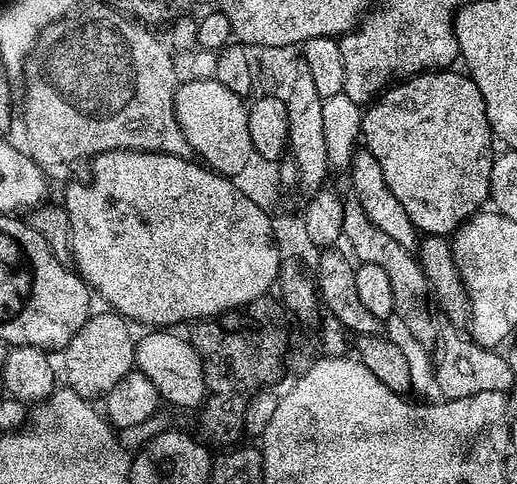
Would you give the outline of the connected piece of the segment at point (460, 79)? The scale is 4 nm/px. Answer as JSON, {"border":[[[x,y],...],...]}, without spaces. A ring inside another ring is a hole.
{"border":[[[454,68],[431,70],[425,74],[416,74],[412,78],[407,78],[405,82],[391,86],[381,97],[369,103],[361,115],[360,138],[364,143],[365,149],[370,150],[372,156],[376,156],[376,160],[380,164],[380,172],[384,172],[384,180],[392,192],[392,196],[396,196],[396,200],[400,200],[400,204],[404,208],[404,212],[408,212],[408,216],[412,220],[415,230],[421,232],[423,235],[453,235],[454,231],[470,215],[478,213],[480,208],[487,205],[490,196],[490,169],[494,163],[494,158],[492,157],[492,153],[490,154],[492,131],[490,121],[486,115],[486,102],[482,99],[480,88],[474,83],[474,79],[470,77],[469,73],[461,72],[462,74],[457,74],[456,71],[457,69]]]}

